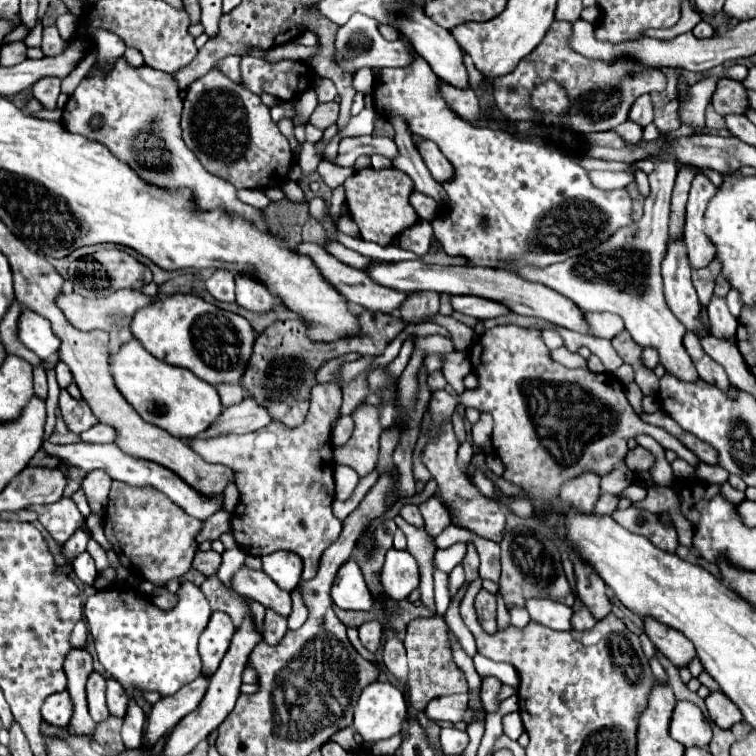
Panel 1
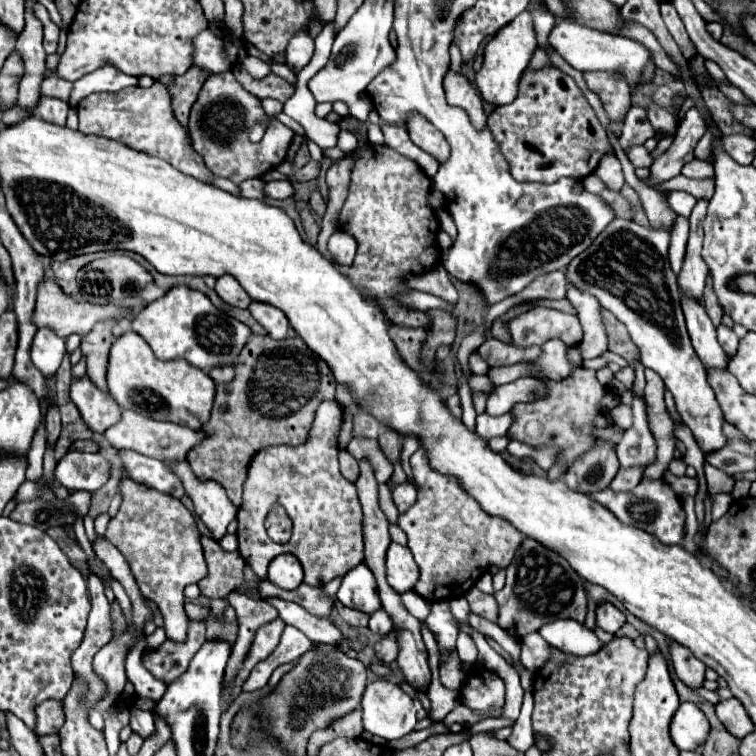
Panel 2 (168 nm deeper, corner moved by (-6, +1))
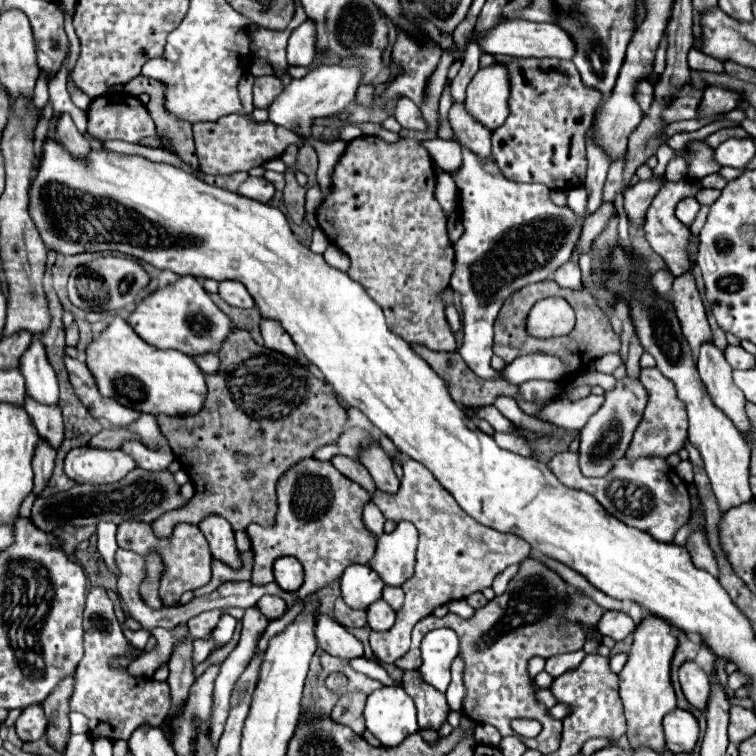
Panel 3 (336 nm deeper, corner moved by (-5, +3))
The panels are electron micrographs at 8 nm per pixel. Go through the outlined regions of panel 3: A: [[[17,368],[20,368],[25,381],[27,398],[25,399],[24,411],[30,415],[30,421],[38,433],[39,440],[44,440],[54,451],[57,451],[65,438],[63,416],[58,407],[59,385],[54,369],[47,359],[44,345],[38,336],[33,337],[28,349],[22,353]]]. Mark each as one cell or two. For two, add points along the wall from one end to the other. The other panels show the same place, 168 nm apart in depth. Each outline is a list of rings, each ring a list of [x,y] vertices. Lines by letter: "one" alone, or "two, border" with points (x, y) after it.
A: two, border (27, 397), (31, 397), (40, 403), (57, 405)

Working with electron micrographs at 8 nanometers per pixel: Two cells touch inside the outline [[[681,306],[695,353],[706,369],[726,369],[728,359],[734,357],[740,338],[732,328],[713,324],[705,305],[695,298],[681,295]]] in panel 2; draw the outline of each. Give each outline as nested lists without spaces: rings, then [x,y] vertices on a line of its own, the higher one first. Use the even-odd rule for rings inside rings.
[[[681,295],[681,306],[695,353],[706,369],[726,369],[728,354],[718,342],[716,326],[707,315],[705,305],[695,298]]]
[[[719,323],[719,327],[716,327],[716,334],[724,353],[727,353],[729,358],[734,357],[740,342],[740,338],[737,337],[734,330],[729,327],[727,328],[725,324]]]

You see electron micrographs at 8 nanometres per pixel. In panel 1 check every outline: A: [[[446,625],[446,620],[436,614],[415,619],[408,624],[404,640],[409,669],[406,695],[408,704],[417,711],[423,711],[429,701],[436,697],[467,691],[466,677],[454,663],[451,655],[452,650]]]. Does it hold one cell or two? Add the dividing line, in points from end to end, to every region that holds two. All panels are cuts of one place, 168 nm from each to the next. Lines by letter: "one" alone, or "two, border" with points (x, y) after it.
A: one

